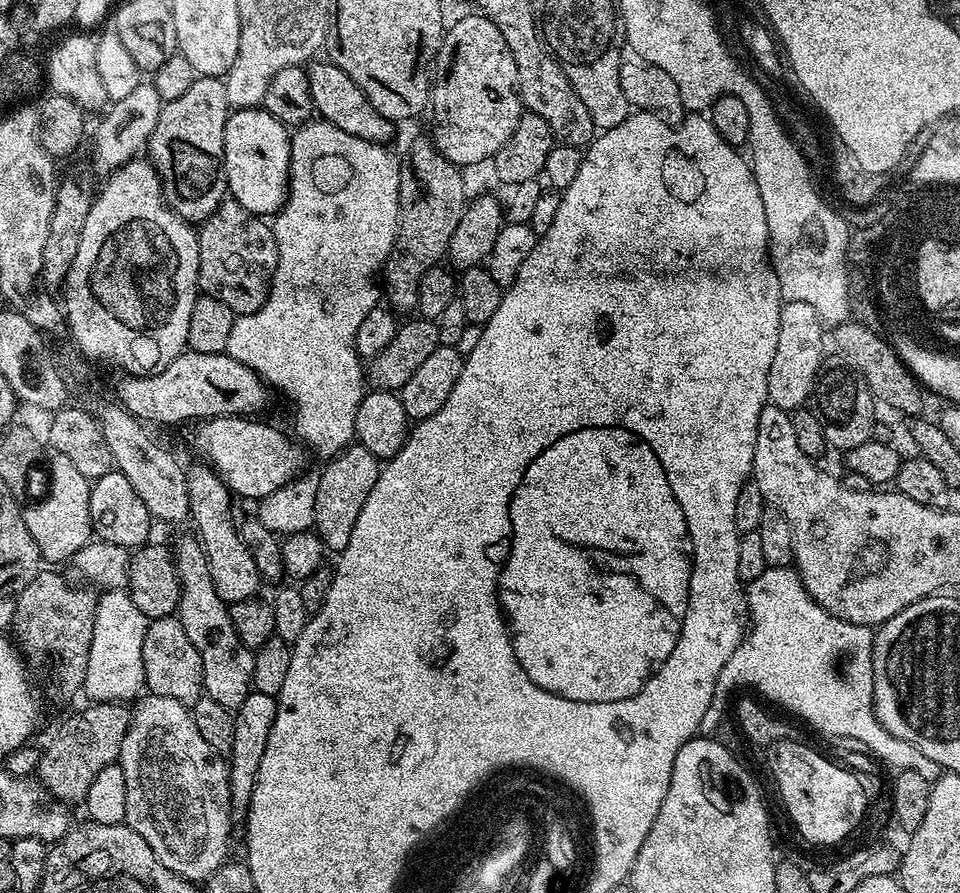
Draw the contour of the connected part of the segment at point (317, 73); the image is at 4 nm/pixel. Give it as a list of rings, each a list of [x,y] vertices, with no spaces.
[[[311,61],[306,70],[315,115],[321,120],[327,120],[329,124],[338,126],[338,130],[346,130],[346,134],[354,134],[354,138],[387,145],[388,139],[395,134],[397,125],[391,120],[382,118],[382,114],[374,110],[370,98],[366,98],[361,87],[344,70],[332,61],[318,61]]]

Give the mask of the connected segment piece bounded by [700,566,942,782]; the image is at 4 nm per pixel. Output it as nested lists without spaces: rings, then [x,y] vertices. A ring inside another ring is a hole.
[[[795,567],[767,568],[758,578],[747,581],[746,599],[750,623],[746,635],[734,654],[722,666],[722,674],[718,674],[718,682],[714,686],[714,694],[710,698],[710,706],[706,706],[706,714],[702,714],[700,732],[712,734],[724,716],[724,699],[735,688],[749,684],[752,688],[764,688],[772,684],[772,700],[780,708],[793,712],[800,720],[805,720],[816,732],[824,736],[845,736],[848,740],[857,740],[861,749],[867,750],[881,765],[889,764],[892,770],[914,770],[914,774],[926,778],[929,782],[942,775],[942,770],[934,758],[922,754],[910,742],[902,742],[902,738],[894,738],[890,730],[886,730],[878,722],[876,712],[872,709],[872,637],[873,629],[866,624],[847,624],[842,618],[827,612],[806,590],[800,581],[800,574]],[[848,648],[848,684],[836,676],[836,656]]]

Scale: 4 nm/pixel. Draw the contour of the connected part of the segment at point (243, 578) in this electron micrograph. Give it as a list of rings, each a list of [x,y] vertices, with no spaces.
[[[196,462],[193,468],[187,469],[188,497],[190,498],[191,523],[196,523],[195,531],[204,546],[204,553],[208,559],[208,572],[212,575],[214,590],[229,605],[237,604],[240,600],[250,600],[257,595],[262,587],[260,571],[254,566],[254,558],[240,537],[237,521],[232,521],[233,493],[222,482],[216,469],[204,462]]]

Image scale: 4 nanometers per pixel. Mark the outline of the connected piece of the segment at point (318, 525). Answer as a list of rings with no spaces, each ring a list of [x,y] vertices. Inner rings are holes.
[[[359,446],[345,448],[343,452],[333,455],[325,464],[328,465],[325,466],[324,473],[316,480],[314,531],[329,553],[339,554],[346,550],[350,542],[354,522],[358,522],[358,514],[362,506],[366,506],[370,490],[374,490],[374,482],[378,482],[382,464],[374,454],[370,454],[370,450]]]

